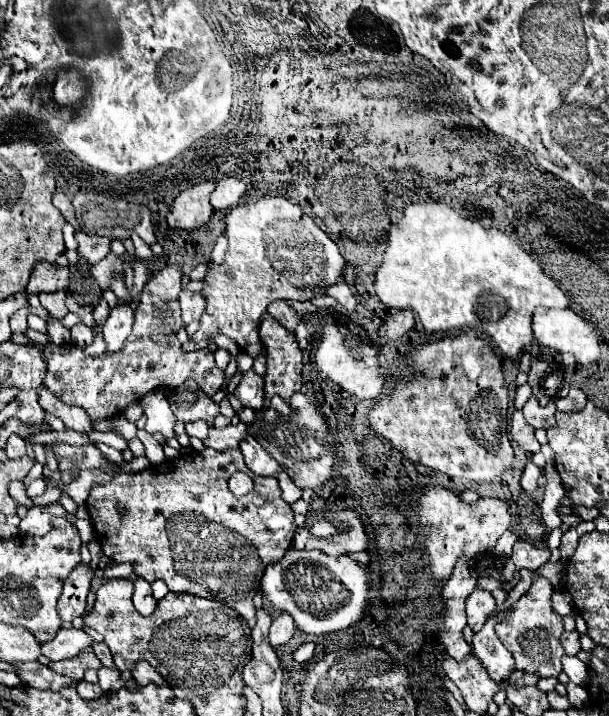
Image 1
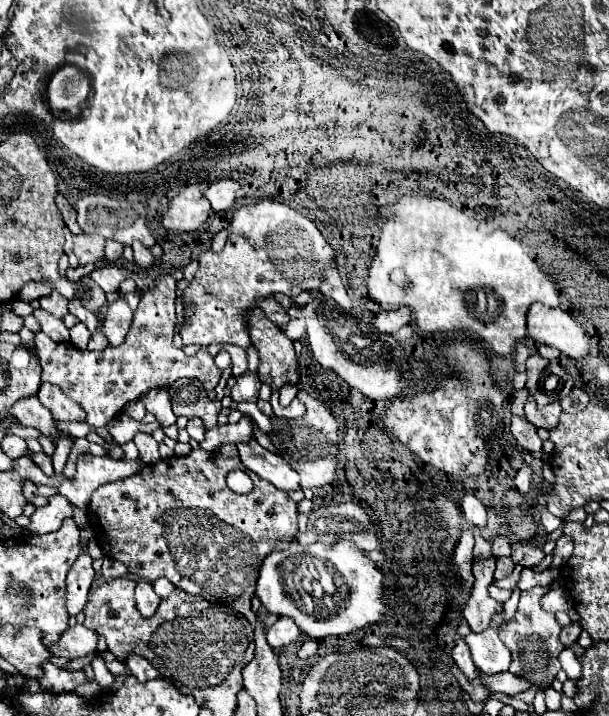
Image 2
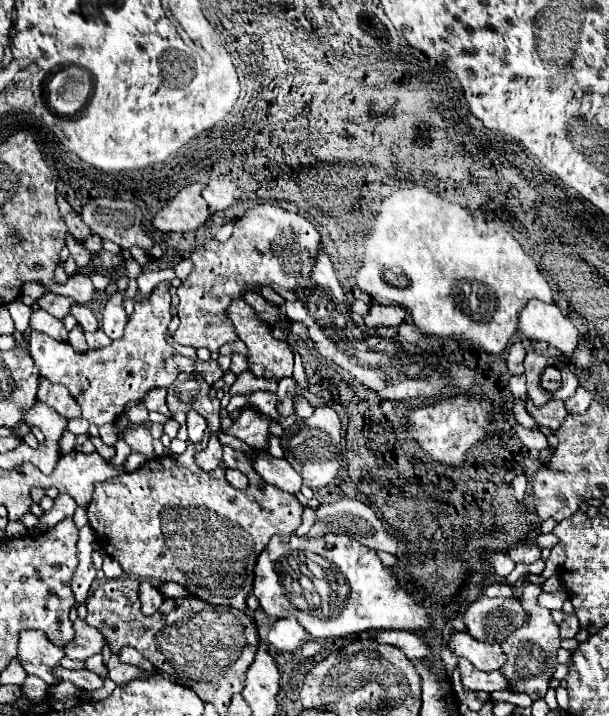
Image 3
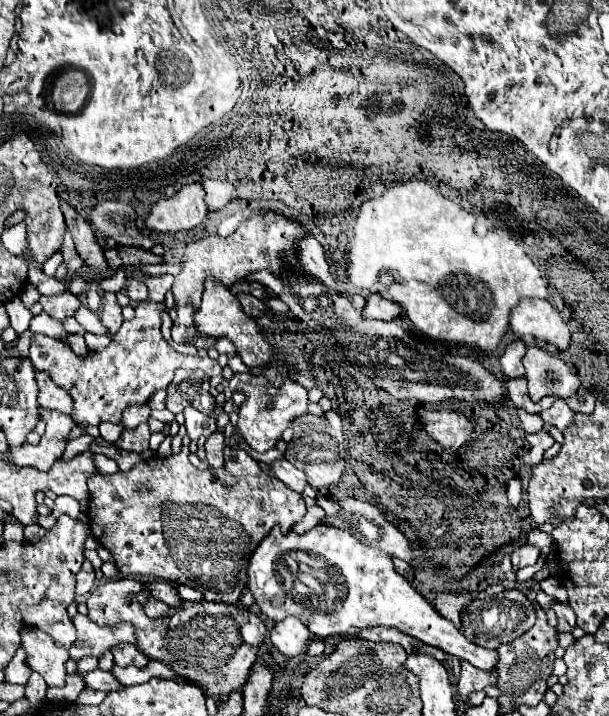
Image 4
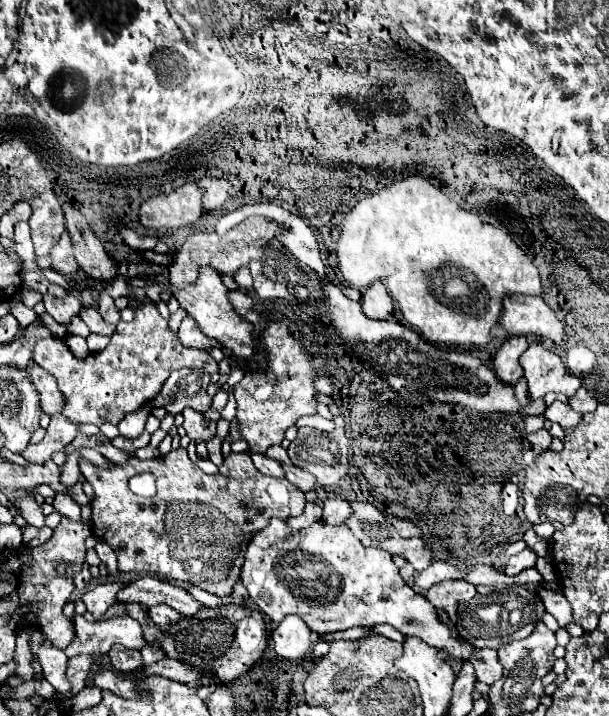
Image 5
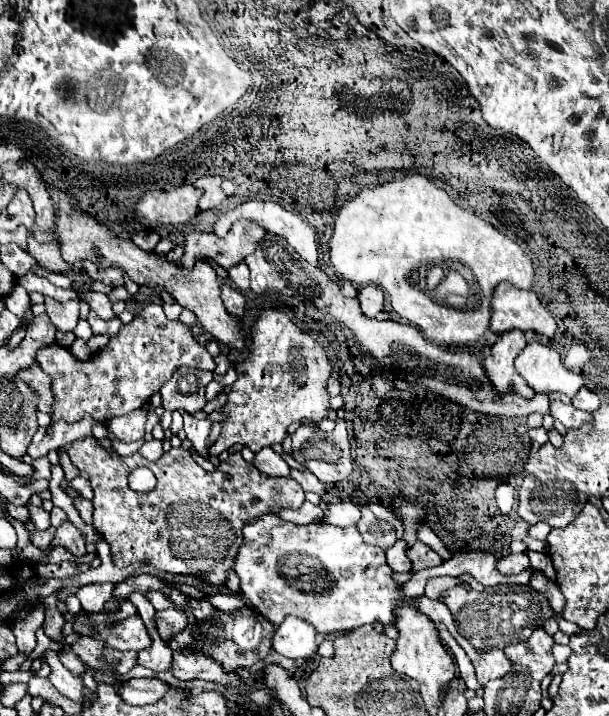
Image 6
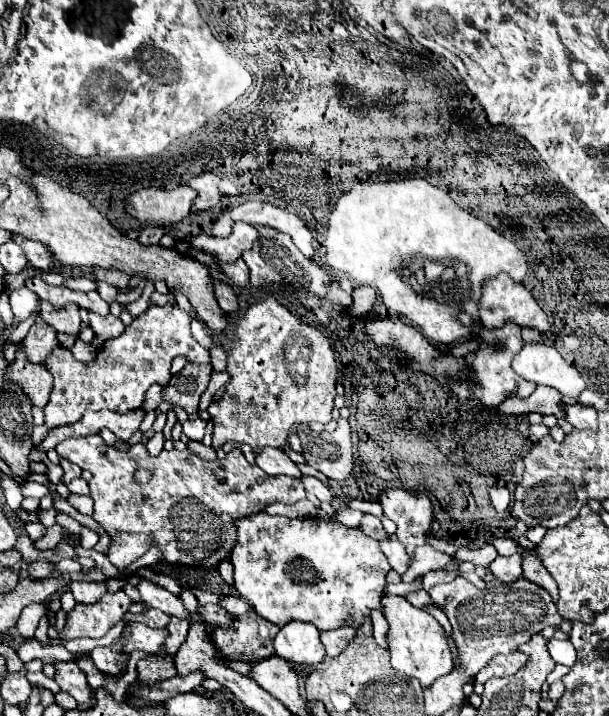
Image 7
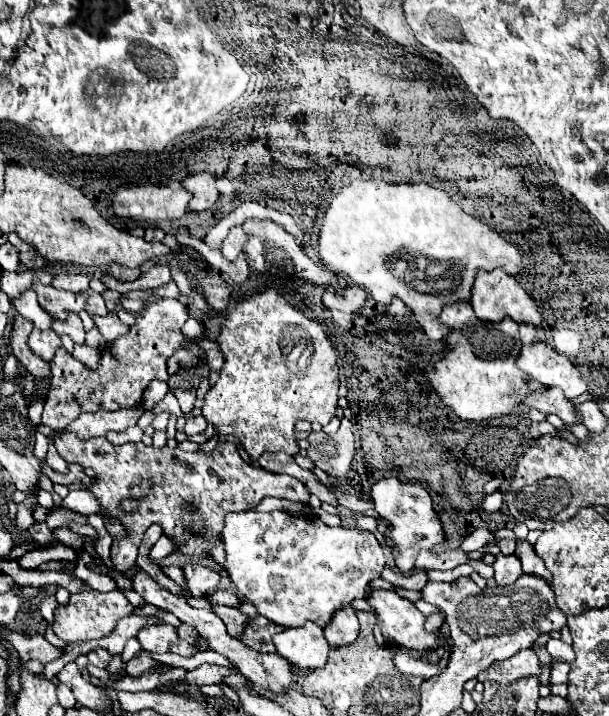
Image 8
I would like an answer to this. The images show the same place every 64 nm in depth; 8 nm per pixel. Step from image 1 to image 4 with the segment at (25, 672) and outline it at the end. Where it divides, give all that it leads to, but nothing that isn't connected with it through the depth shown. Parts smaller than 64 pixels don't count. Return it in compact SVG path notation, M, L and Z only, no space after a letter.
M92 670L92 672L86 672L82 676L84 684L88 688L94 688L94 690L104 690L104 692L110 692L110 690L116 690L116 688L122 688L122 684L118 684L114 680L114 676L106 670Z

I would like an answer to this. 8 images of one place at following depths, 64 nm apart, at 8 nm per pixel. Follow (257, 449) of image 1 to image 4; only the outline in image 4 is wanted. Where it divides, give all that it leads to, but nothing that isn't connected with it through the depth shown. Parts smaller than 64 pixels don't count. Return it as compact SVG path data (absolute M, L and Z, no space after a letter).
M284 458L270 462L268 468L270 468L270 472L268 472L270 478L280 480L284 486L288 486L290 490L294 490L294 492L298 492L298 494L300 494L300 492L304 490L304 486L308 484L306 478L304 478L304 474L302 474L302 470L294 468L294 466L292 466L288 460L284 460Z

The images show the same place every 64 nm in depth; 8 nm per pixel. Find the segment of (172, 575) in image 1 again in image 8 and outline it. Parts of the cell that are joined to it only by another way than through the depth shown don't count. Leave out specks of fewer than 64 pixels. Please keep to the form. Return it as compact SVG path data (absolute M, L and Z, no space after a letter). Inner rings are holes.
M64 432L54 438L54 446L66 462L94 470L94 480L88 490L100 502L102 512L120 520L126 528L126 534L112 542L110 556L112 564L120 572L126 572L136 564L138 546L150 524L160 524L162 534L176 544L176 550L192 560L204 560L210 558L212 546L222 540L220 532L224 528L226 514L254 510L264 496L292 502L308 502L310 498L304 482L286 474L272 474L250 466L240 458L238 448L232 442L220 442L212 454L202 454L168 446L156 450L142 442L114 446L106 438L80 440L78 436L72 436L72 432ZM142 478L150 480L150 488L144 496L136 498L130 488L140 484ZM124 500L138 502L138 508L134 512L122 512L120 504Z

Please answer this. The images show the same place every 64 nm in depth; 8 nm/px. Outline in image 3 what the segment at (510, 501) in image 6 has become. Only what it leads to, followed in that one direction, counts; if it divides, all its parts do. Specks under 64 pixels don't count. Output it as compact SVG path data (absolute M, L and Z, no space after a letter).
M522 472L514 476L514 480L512 480L512 490L514 490L514 498L516 498L518 502L524 498L524 492L526 492L526 484L528 484L528 480L526 480L526 476L524 476Z

